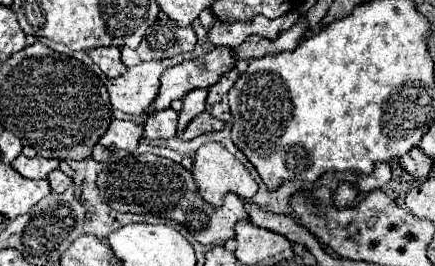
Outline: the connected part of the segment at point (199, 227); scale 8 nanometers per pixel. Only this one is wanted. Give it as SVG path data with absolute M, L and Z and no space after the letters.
M144 153L136 157L122 157L116 163L110 163L98 173L96 179L100 197L118 213L138 213L138 215L160 215L162 219L172 219L186 225L192 235L202 243L210 245L214 241L226 241L234 237L234 225L242 219L248 219L244 201L238 195L228 193L220 207L206 203L198 191L192 171L184 169L180 163L170 159Z

